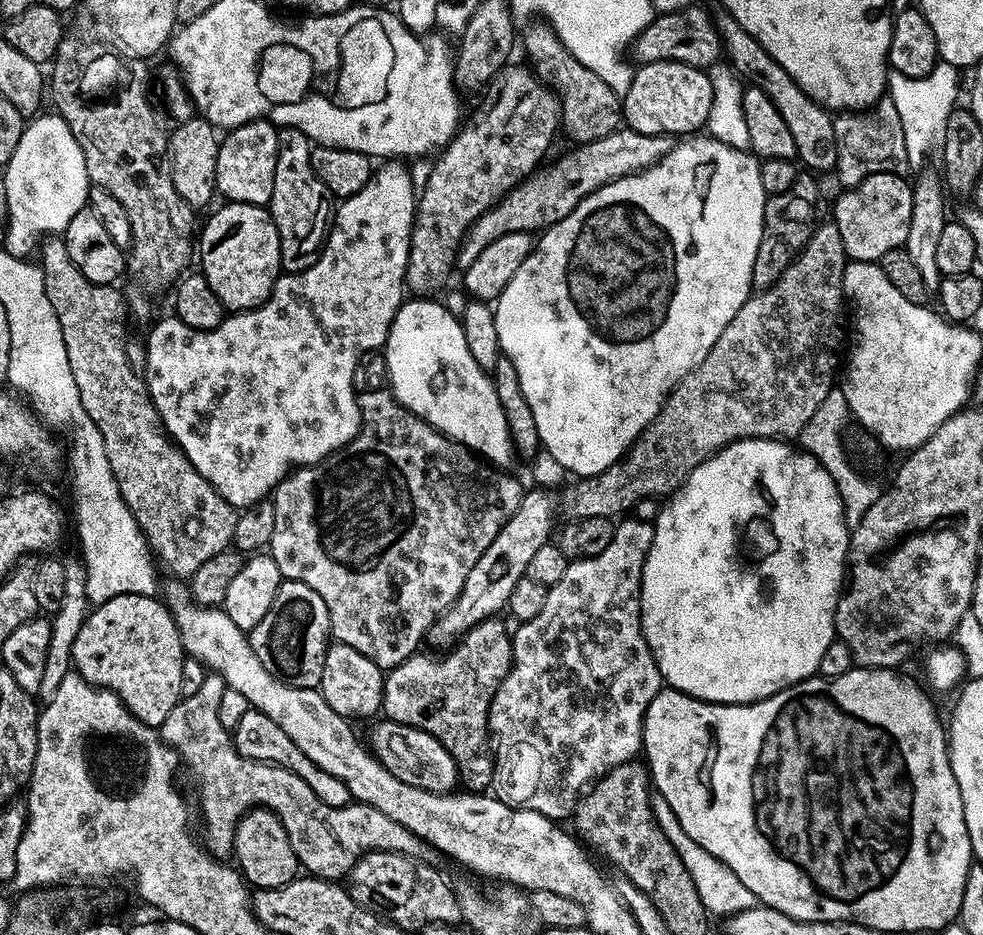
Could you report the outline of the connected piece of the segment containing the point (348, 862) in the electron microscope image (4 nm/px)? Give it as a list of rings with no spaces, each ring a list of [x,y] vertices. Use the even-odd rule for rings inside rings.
[[[205,675],[202,686],[194,694],[183,697],[180,703],[174,706],[174,710],[170,710],[170,718],[166,718],[166,722],[162,722],[158,729],[161,740],[176,751],[183,767],[185,764],[196,779],[196,788],[200,791],[200,816],[204,819],[202,843],[213,856],[228,858],[233,855],[232,843],[236,833],[236,823],[254,807],[268,808],[280,819],[303,871],[323,880],[336,882],[347,877],[352,867],[367,852],[397,852],[403,856],[417,858],[429,855],[430,849],[424,841],[419,840],[410,830],[406,830],[406,826],[394,822],[394,818],[386,818],[382,810],[374,810],[374,806],[359,802],[349,802],[346,806],[337,808],[326,806],[326,802],[319,800],[314,790],[310,790],[310,786],[302,782],[302,778],[298,778],[298,774],[280,768],[276,764],[264,764],[260,760],[246,758],[236,748],[229,729],[224,728],[222,721],[218,719],[218,698],[222,698],[225,687],[221,676]]]

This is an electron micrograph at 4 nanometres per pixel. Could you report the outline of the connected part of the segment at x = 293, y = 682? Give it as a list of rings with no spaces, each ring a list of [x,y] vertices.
[[[281,579],[278,594],[266,610],[266,618],[250,633],[252,649],[274,678],[295,688],[319,689],[322,666],[330,647],[330,618],[326,602],[302,582]]]

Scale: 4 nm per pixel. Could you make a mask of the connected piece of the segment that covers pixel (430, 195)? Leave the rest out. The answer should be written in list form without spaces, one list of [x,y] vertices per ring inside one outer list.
[[[516,63],[505,64],[504,69],[488,83],[483,93],[484,101],[472,121],[469,124],[467,121],[457,131],[455,138],[435,157],[433,173],[418,198],[416,223],[412,225],[410,254],[404,275],[407,291],[417,297],[435,297],[449,283],[447,280],[456,268],[456,255],[460,253],[460,245],[464,242],[468,227],[541,167],[539,164],[543,162],[556,131],[561,131],[560,100],[556,93],[541,81],[527,63]]]

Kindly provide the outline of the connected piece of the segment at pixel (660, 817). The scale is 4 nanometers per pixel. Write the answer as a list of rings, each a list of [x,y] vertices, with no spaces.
[[[655,790],[651,791],[649,796],[656,824],[666,834],[666,838],[671,842],[673,850],[682,858],[687,873],[694,880],[695,889],[698,890],[698,898],[701,899],[709,915],[716,916],[718,914],[721,918],[727,918],[742,910],[757,907],[759,903],[757,896],[746,889],[746,886],[739,881],[738,876],[720,859],[714,858],[709,851],[704,850],[702,846],[698,845],[698,842],[694,841],[694,838],[690,838],[690,834],[687,834],[686,830],[682,828],[681,823],[678,822],[678,818],[674,815],[674,810],[666,802],[666,798],[662,797],[662,794]]]

